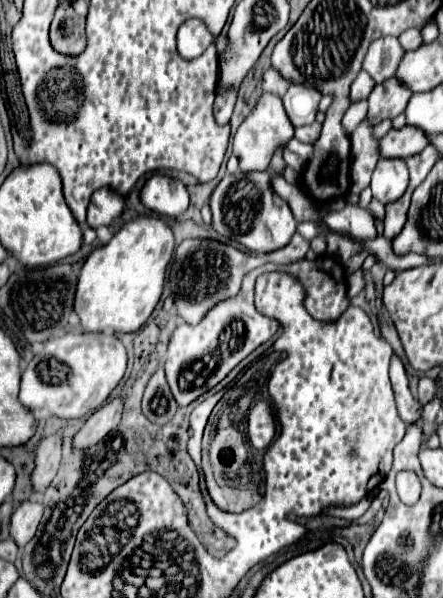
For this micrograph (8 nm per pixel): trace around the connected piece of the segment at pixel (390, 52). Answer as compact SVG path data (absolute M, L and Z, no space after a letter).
M381 37L371 43L367 57L363 61L363 69L373 77L375 83L381 83L395 75L403 55L405 51L397 37Z

